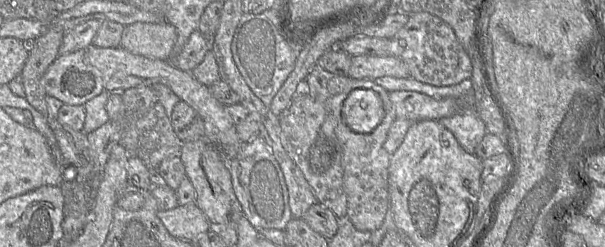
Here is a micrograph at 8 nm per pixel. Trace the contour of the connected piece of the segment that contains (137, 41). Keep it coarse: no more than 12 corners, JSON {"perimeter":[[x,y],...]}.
{"perimeter":[[169,23],[124,27],[120,47],[168,61],[177,40]]}

